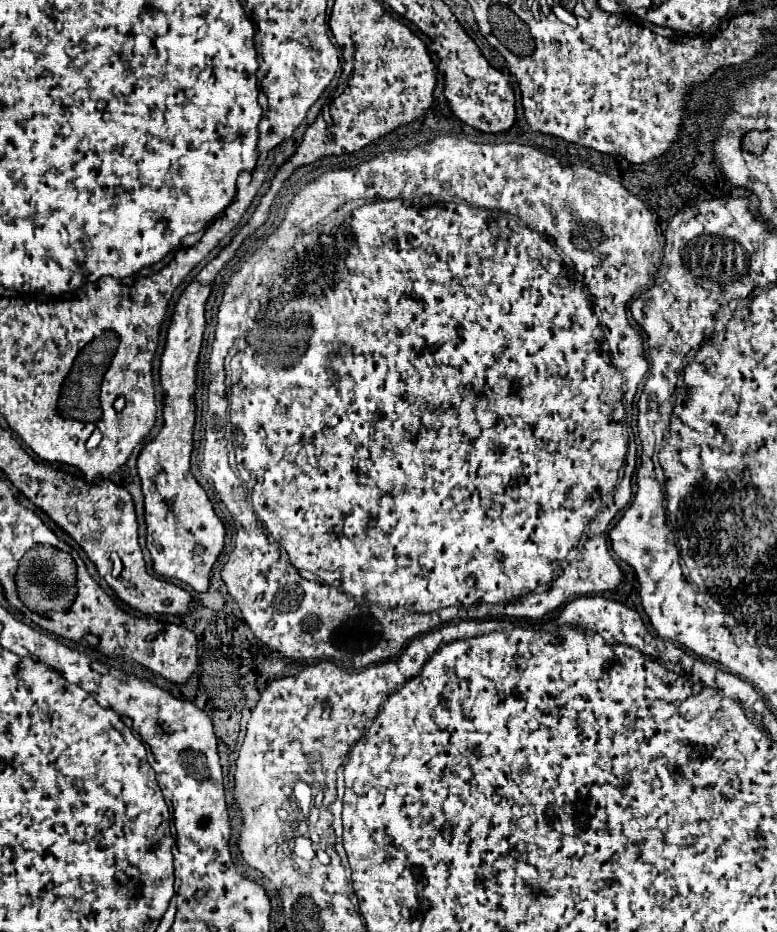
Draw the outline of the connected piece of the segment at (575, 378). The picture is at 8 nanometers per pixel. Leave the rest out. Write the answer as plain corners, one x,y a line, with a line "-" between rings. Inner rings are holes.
438,135
438,137
436,137
436,139
434,139
434,141
430,141
430,143
422,143
422,145
418,145
418,147
414,147
414,149
402,149
402,151
386,151
386,153
382,153
382,155
378,155
378,157
374,157
374,156
373,156
373,157
368,157
368,147
372,147
372,145
374,145
374,143
372,143
372,144
370,144
370,145
367,145
367,146
366,146
366,147
364,147
364,148
363,148
363,149
361,149
361,150
360,150
360,151
358,151
358,152
355,152
355,153
352,153
352,154
348,154
348,155
347,155
347,154
342,154
342,155
340,155
340,156
332,156
332,157
326,157
326,158
323,158
323,159
321,159
321,160
319,160
319,161
317,161
317,162
315,162
315,163
312,163
312,164
310,164
310,165
306,165
306,166
303,166
303,167
300,167
300,168
298,168
298,169
297,169
297,170
296,170
296,171
295,171
295,172
294,172
294,173
293,173
293,174
292,174
292,176
291,176
291,177
290,177
290,178
289,178
289,179
288,179
288,180
287,180
287,181
285,181
285,184
284,184
284,186
283,186
283,187
282,187
282,189
281,189
281,190
280,190
280,191
279,191
279,193
278,193
278,195
277,195
277,196
276,196
276,198
275,198
275,200
274,200
274,202
273,202
273,204
272,204
272,206
271,206
271,208
270,208
270,214
269,214
269,217
268,217
268,219
267,219
267,221
266,221
266,223
264,223
264,225
262,225
262,226
261,226
261,227
260,227
260,228
259,228
259,229
258,229
258,230
257,230
257,232
266,232
266,233
265,233
265,235
263,235
263,236
262,236
262,237
263,237
263,239
264,239
264,243
263,243
263,245
264,245
264,244
265,244
265,242
266,242
266,238
267,238
267,237
268,237
268,243
266,243
266,245
264,245
264,247
262,247
262,249
255,249
255,248
251,248
251,247
250,247
250,248
248,248
248,249
245,249
245,247
244,247
244,245
243,245
243,246
242,246
242,247
241,247
241,248
240,248
240,249
238,249
238,250
237,250
237,251
236,251
236,253
235,253
235,255
234,255
234,257
242,257
242,260
243,260
243,262
242,262
242,263
241,263
241,264
240,264
240,265
239,265
239,266
238,266
238,268
237,268
237,269
236,269
236,271
235,271
235,272
237,272
237,271
238,271
238,270
239,270
239,269
240,269
240,268
241,268
241,266
242,266
242,269
240,269
240,271
238,271
238,273
236,273
236,275
234,275
234,277
232,277
232,279
230,279
230,283
228,283
228,287
226,287
226,293
224,293
224,301
222,301
222,305
220,305
220,311
218,311
218,314
217,314
217,319
218,319
218,320
217,320
217,325
216,325
216,339
214,339
214,345
212,345
212,351
211,351
211,353
210,353
210,374
211,374
211,377
210,377
210,387
208,387
208,413
206,413
206,443
204,443
204,454
203,454
203,461
202,461
202,466
201,466
201,468
200,468
200,473
201,473
201,474
200,474
200,475
201,475
201,476
198,476
198,477
199,477
199,478
200,478
200,477
203,477
203,478
200,478
200,479
203,479
203,480
202,480
202,481
201,481
201,482
203,482
203,481
208,481
208,484
207,484
207,485
208,485
208,486
202,486
202,487
203,487
203,488
204,488
204,490
205,490
205,491
206,491
206,493
207,493
207,495
208,495
208,497
209,497
209,499
211,499
211,500
213,500
213,499
215,499
215,497
222,497
222,501
224,501
224,505
226,505
226,507
244,507
244,509
242,509
242,511
240,511
240,513
238,513
238,515
236,515
236,517
238,517
238,523
236,523
236,543
234,543
234,551
232,551
232,553
230,553
230,557
228,557
228,561
226,561
226,565
224,565
224,569
222,569
222,581
224,581
224,583
226,583
226,587
228,587
228,593
230,593
230,595
232,595
232,597
234,597
234,601
236,601
236,603
238,603
238,607
240,607
240,611
242,611
242,615
244,615
244,621
246,621
246,623
248,623
248,627
250,627
250,629
252,629
252,633
254,633
254,635
256,635
256,637
258,637
258,639
260,639
260,641
262,641
262,643
264,643
264,645
268,645
268,647
270,647
270,649
274,649
274,651
278,651
278,653
282,653
282,655
284,655
284,657
288,657
288,659
310,659
310,657
324,657
324,659
330,659
330,661
340,661
340,663
342,663
342,665
344,665
344,667
346,667
346,669
354,669
354,667
356,667
356,669
358,669
358,671
360,671
360,669
366,669
366,667
368,667
368,665
372,665
372,663
378,663
378,661
384,661
384,659
392,659
392,657
398,657
398,655
400,655
400,653
402,653
402,649
404,649
404,645
406,645
406,643
408,643
408,641
412,641
412,639
414,639
414,637
418,637
418,635
424,635
424,633
430,633
430,631
432,631
432,629
436,629
436,627
440,627
440,625
442,625
442,623
450,623
450,621
454,621
454,619
494,619
494,617
528,617
528,619
540,619
540,617
544,617
544,615
546,615
546,613
550,613
550,611
554,611
554,609
558,609
558,607
560,607
560,605
564,605
564,603
566,603
566,601
568,601
568,599
572,599
572,597
582,597
582,595
592,595
592,593
602,593
602,591
610,591
610,589
614,589
614,587
616,587
616,585
620,585
620,581
622,581
622,579
624,579
624,575
622,575
622,571
620,571
620,567
618,567
618,565
616,565
616,563
614,563
614,559
612,559
612,555
610,555
610,551
608,551
608,537
607,537
607,536
608,536
608,534
607,534
607,533
608,533
608,530
609,530
609,527
610,527
610,524
611,524
611,521
612,521
612,520
613,520
613,519
614,519
614,517
616,517
616,515
618,515
618,512
619,512
619,511
620,511
620,509
624,509
624,507
626,507
626,505
628,505
628,503
630,503
630,501
631,501
631,499
632,499
632,484
631,484
631,479
632,479
632,475
633,475
633,473
634,473
634,470
635,470
635,468
636,468
636,465
637,465
637,462
636,462
636,460
637,460
637,444
636,444
636,443
635,443
635,442
636,442
636,436
635,436
635,433
634,433
634,431
633,431
633,429
632,429
632,428
631,428
631,427
629,427
629,426
630,426
630,425
631,425
631,424
630,424
630,419
629,419
629,417
627,417
627,421
628,421
628,425
626,425
626,407
624,407
624,405
622,405
622,403
626,403
626,405
630,405
630,403
632,403
632,399
634,399
634,397
635,397
635,395
636,395
636,393
637,393
637,391
636,391
636,390
637,390
637,389
638,389
638,383
640,383
640,381
642,381
642,377
644,377
644,375
646,375
646,373
648,373
648,361
646,361
646,359
644,359
644,355
642,355
642,341
640,341
640,337
638,337
638,331
636,331
636,329
634,329
634,327
632,327
632,325
630,325
630,321
628,321
628,315
626,315
626,305
628,305
628,301
630,301
630,299
632,299
632,297
634,297
634,295
640,295
640,293
642,293
642,291
646,291
646,289
648,289
648,287
652,287
652,285
654,285
654,273
656,273
656,269
658,269
658,267
660,267
660,261
656,261
656,259
660,259
660,257
662,257
662,249
660,249
660,245
658,245
658,233
656,233
656,221
654,221
654,217
652,217
652,213
650,213
650,211
648,211
648,209
646,209
646,205
644,205
644,203
642,203
642,201
640,201
640,199
638,199
638,197
634,197
634,195
632,195
632,193
628,193
628,191
626,191
626,189
624,189
624,187
622,187
622,185
620,185
620,183
618,183
618,181
614,181
614,179
610,179
610,177
608,177
608,175
605,175
605,174
602,174
602,173
596,173
596,171
595,171
595,170
594,170
594,169
588,169
588,167
582,167
582,165
576,165
576,171
574,171
574,169
572,169
572,167
562,167
562,165
560,165
560,163
558,163
558,161
556,161
556,159
554,159
554,157
552,157
552,155
548,155
548,153
542,153
542,151
538,151
538,149
534,149
534,147
526,147
526,145
518,145
518,143
498,143
498,145
484,145
484,143
472,143
472,141
468,141
468,139
460,139
460,137
454,137
454,135
-
318,163
322,163
322,165
328,165
328,167
330,167
330,169
326,169
326,171
328,171
328,173
324,173
324,172
326,172
326,171
322,171
322,173
320,173
320,171
314,171
314,173
310,173
310,175
314,175
314,177
312,177
312,179
310,179
310,181
306,181
306,179
308,179
308,177
304,177
304,171
306,171
306,167
312,167
312,165
318,165
-
502,213
508,213
508,217
516,217
516,219
520,219
520,221
522,221
522,223
526,223
526,225
528,225
528,227
530,227
530,229
528,229
528,227
526,227
526,225
524,225
524,227
522,227
522,225
520,225
520,223
516,223
516,221
508,221
508,219
506,219
506,217
504,217
504,215
502,215
-
532,229
536,229
536,231
538,231
538,229
540,229
540,231
538,231
538,233
540,233
540,235
546,235
546,237
548,237
548,239
552,239
552,243
556,243
556,245
558,245
558,247
560,247
560,249
562,249
562,253
564,253
564,255
566,255
566,257
568,257
568,259
572,259
572,261
574,261
574,267
576,267
576,271
578,271
578,273
580,273
580,275
582,275
582,281
584,281
584,285
588,285
588,291
590,291
590,293
592,293
592,295
590,295
590,293
588,293
588,291
586,291
586,287
584,287
584,285
582,285
582,281
580,281
580,277
578,277
578,275
576,275
576,273
574,273
574,271
572,271
572,275
570,275
570,273
568,273
568,269
566,269
566,265
564,265
564,261
562,261
562,257
560,257
560,255
558,255
558,253
556,253
556,251
554,251
554,249
552,249
552,245
550,245
550,241
548,241
548,239
542,239
542,237
540,237
540,235
538,235
538,233
536,233
536,231
532,231
-
592,297
596,297
596,313
598,313
598,317
596,317
596,315
594,315
594,311
592,311
-
600,323
602,323
602,325
604,325
604,327
606,327
606,329
608,329
608,331
610,331
610,333
612,333
612,336
607,336
607,337
608,337
608,338
607,338
607,340
608,340
608,339
609,339
609,340
610,340
610,341
611,341
611,345
610,345
610,346
609,346
609,349
608,349
608,343
606,343
606,337
604,337
604,327
602,327
602,325
600,325
-
620,467
623,467
623,477
622,477
622,479
621,479
621,482
620,482
620,483
619,483
619,484
618,484
618,469
620,469

